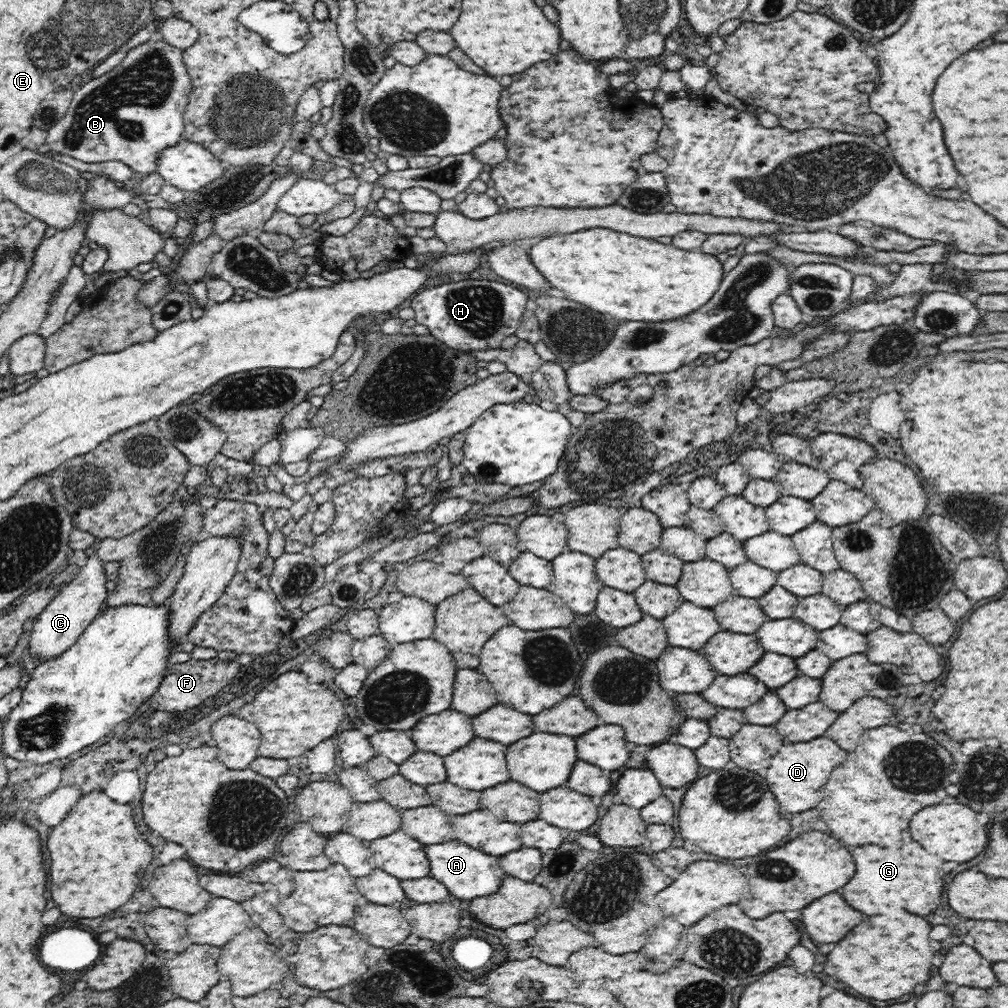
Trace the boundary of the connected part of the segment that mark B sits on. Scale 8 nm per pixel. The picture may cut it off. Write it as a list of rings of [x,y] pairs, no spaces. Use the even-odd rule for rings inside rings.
[[[149,39],[127,50],[121,62],[104,76],[90,80],[88,84],[73,92],[72,102],[64,118],[47,130],[46,143],[53,153],[71,156],[90,164],[120,160],[141,177],[156,173],[154,160],[160,150],[183,140],[183,114],[189,103],[192,79],[184,65],[183,49],[172,46],[164,39]]]

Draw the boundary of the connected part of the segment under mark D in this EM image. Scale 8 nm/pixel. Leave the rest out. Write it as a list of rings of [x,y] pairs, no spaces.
[[[816,738],[812,742],[797,742],[784,744],[780,748],[780,752],[771,758],[770,768],[766,774],[768,786],[770,790],[776,794],[778,802],[780,802],[780,810],[782,812],[790,812],[790,814],[798,814],[804,810],[814,808],[822,796],[822,786],[826,784],[830,772],[840,766],[846,760],[846,750],[842,750],[838,744],[834,744],[831,738]]]

